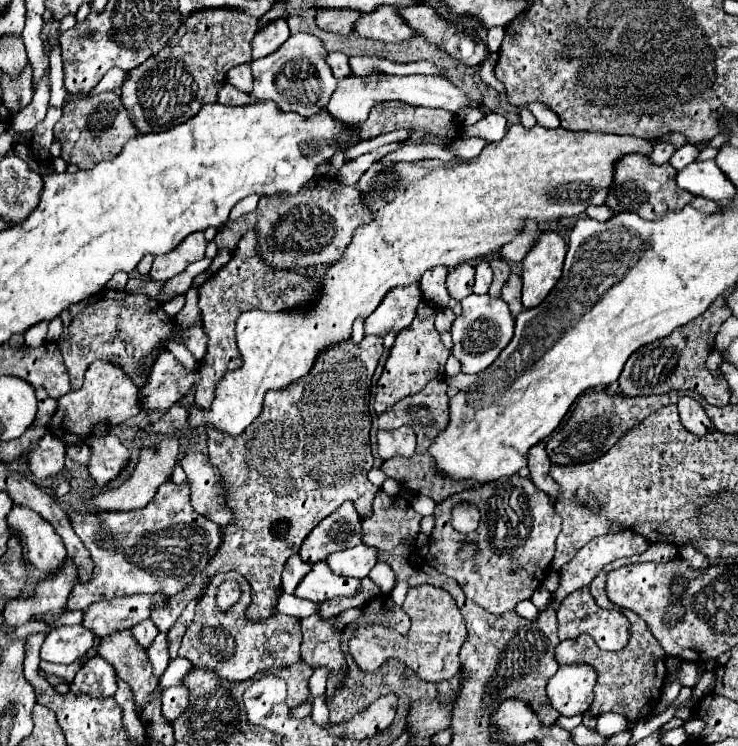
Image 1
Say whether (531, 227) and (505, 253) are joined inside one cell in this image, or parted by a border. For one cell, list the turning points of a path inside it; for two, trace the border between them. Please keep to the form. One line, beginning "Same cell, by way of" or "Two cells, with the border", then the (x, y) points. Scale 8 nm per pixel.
Same cell, by way of (521, 242)

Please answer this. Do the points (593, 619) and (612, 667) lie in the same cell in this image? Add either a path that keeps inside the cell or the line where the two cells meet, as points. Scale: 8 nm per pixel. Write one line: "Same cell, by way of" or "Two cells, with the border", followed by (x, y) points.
Two cells, with the border (561, 642), (588, 634), (594, 638), (596, 645), (601, 650), (621, 651), (628, 645), (631, 637), (631, 623), (621, 610)

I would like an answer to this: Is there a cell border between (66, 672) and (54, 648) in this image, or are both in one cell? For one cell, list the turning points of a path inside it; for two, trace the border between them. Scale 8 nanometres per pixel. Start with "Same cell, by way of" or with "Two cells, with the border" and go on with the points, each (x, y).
Two cells, with the border (41, 661), (47, 661), (48, 663), (64, 665), (69, 665), (77, 661)

